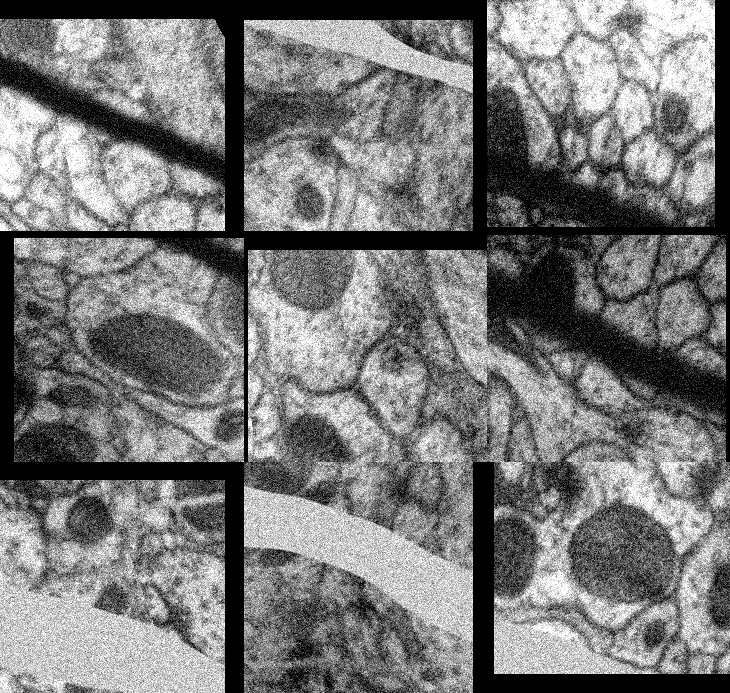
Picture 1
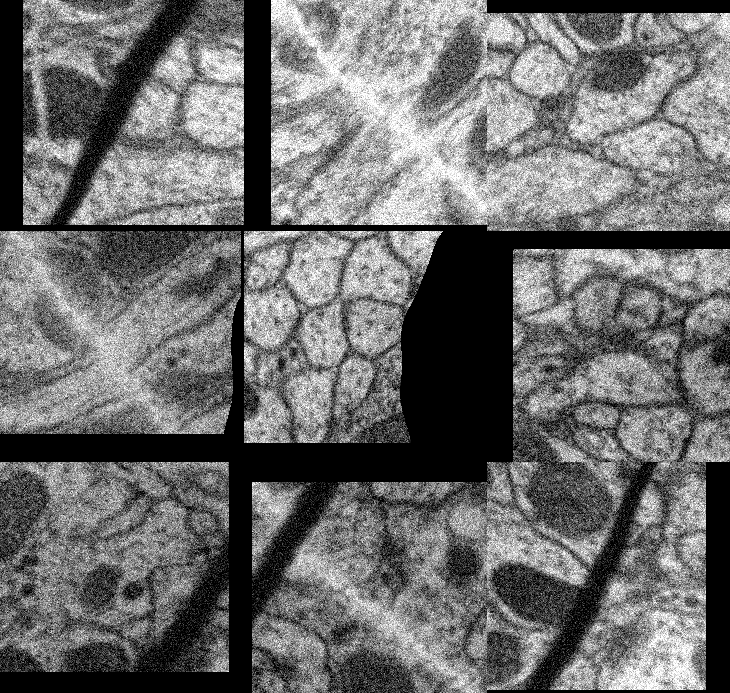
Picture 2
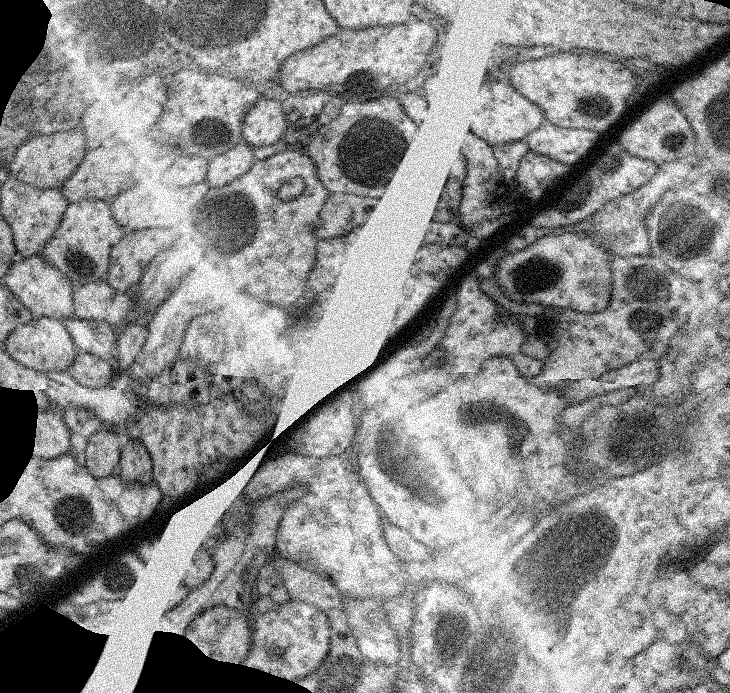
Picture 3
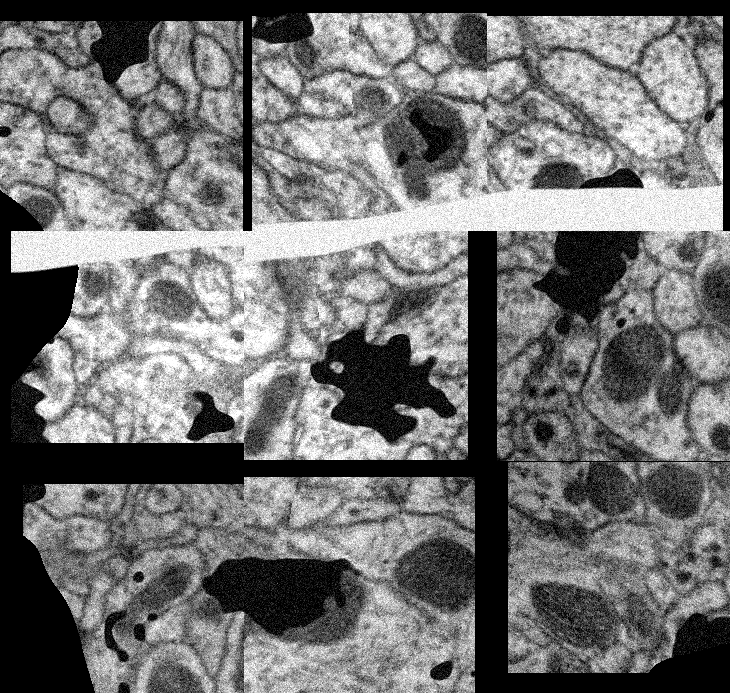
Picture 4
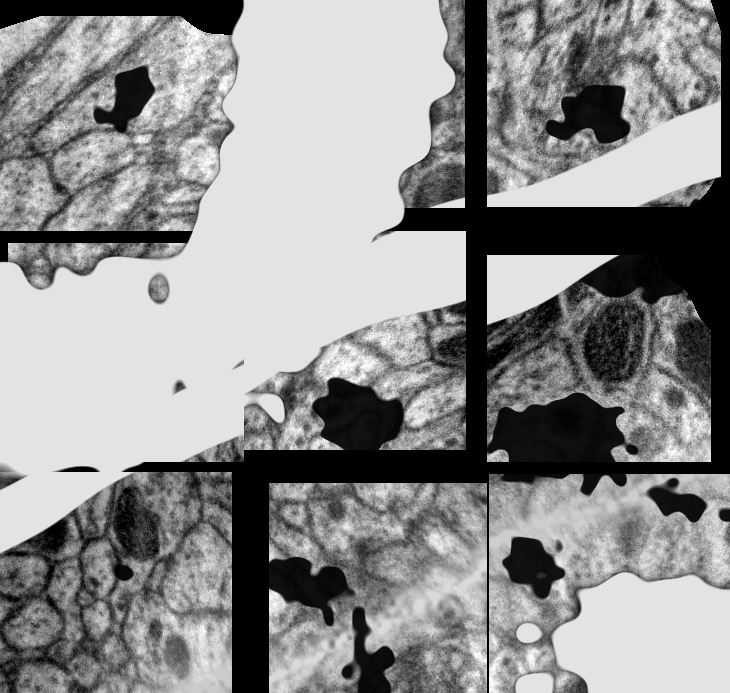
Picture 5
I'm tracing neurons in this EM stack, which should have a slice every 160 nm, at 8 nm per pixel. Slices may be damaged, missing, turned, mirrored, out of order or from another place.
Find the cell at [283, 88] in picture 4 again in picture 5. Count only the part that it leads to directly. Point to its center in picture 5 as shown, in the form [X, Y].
[61, 587]

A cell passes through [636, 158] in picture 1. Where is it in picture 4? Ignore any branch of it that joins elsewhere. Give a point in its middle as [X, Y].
[459, 80]

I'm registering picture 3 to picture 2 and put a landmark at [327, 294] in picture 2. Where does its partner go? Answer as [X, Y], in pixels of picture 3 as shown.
[84, 212]

